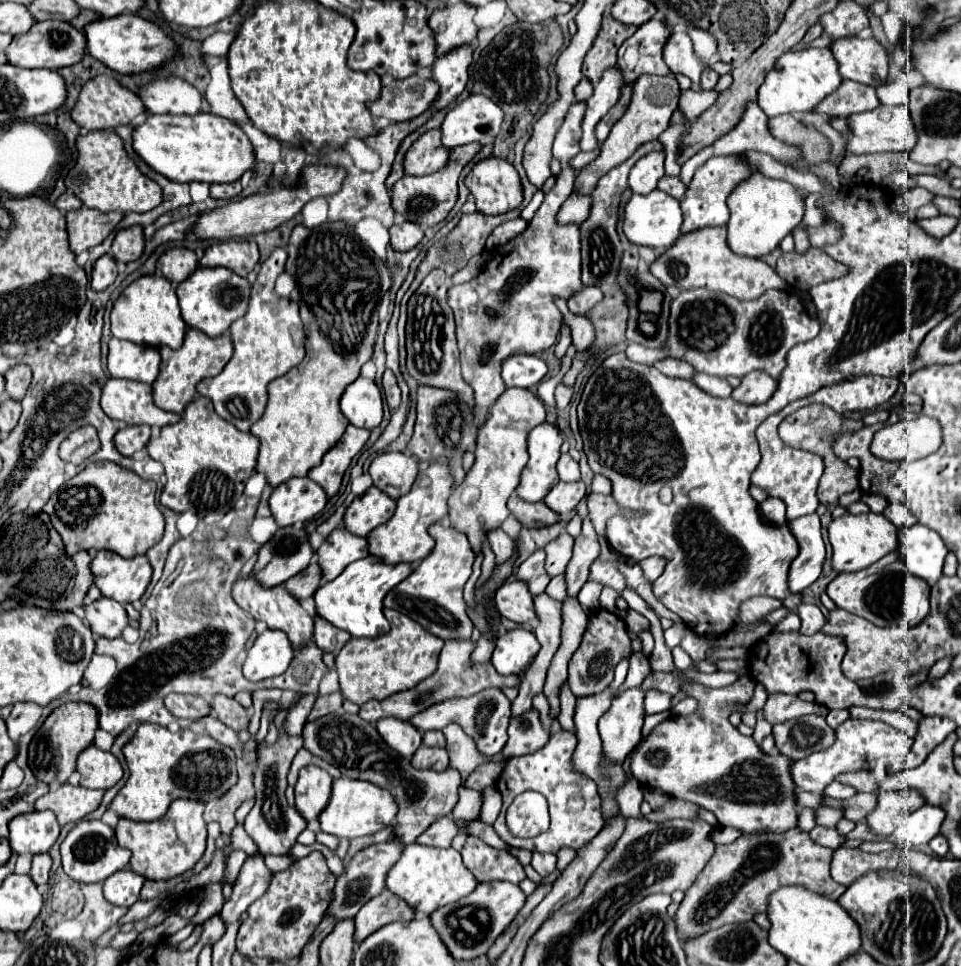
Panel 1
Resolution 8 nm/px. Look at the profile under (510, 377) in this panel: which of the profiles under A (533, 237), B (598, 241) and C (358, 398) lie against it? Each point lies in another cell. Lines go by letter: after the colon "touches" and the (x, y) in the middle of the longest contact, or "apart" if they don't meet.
A: touches (509, 357)
B: apart
C: apart

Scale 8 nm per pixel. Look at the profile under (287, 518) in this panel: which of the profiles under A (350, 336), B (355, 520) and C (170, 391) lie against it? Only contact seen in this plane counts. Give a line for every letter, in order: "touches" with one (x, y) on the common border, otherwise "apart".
A: touches (290, 478)
B: apart
C: apart

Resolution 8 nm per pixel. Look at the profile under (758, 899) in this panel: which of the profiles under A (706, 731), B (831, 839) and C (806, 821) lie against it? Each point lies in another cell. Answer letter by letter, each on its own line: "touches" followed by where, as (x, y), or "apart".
A: touches (769, 833)
B: touches (819, 843)
C: touches (802, 830)

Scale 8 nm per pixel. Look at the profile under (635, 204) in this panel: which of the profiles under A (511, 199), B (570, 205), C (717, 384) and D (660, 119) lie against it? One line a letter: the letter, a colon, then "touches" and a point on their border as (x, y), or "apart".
A: apart
B: apart
C: apart
D: apart

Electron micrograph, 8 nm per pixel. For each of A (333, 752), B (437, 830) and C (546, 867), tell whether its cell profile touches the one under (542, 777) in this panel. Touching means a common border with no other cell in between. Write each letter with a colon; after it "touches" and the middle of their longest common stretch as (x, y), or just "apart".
A: touches (500, 772)
B: apart
C: touches (544, 851)

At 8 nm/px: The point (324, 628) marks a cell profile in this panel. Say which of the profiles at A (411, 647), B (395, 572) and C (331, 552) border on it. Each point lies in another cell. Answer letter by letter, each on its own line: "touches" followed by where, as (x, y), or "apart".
A: touches (343, 645)
B: touches (334, 624)
C: apart

